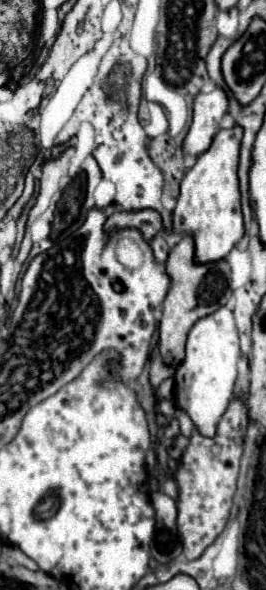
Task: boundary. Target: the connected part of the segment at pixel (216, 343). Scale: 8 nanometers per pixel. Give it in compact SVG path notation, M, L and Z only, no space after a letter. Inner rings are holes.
M221 307L219 311L199 319L193 325L187 339L187 355L175 371L175 407L183 409L195 427L211 437L217 431L217 423L223 417L237 379L237 361L239 361L239 335L231 309Z

